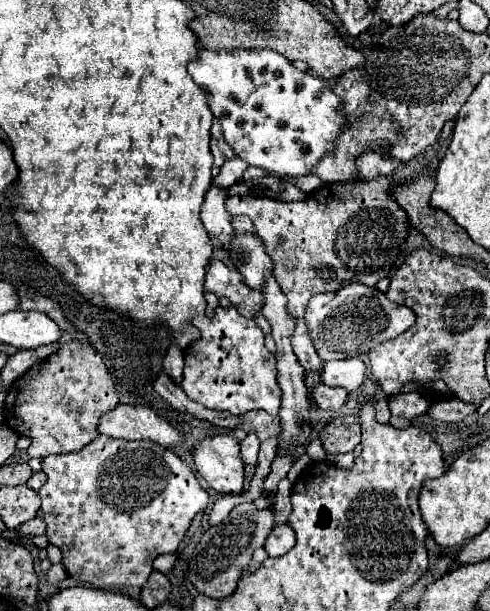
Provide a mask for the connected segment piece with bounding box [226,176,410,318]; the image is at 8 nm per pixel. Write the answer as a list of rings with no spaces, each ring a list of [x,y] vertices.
[[[374,178],[374,180],[358,180],[346,184],[326,184],[322,190],[310,194],[300,202],[282,202],[262,196],[230,196],[226,200],[226,210],[230,216],[246,214],[250,216],[258,236],[266,244],[266,252],[274,258],[274,278],[286,294],[288,314],[294,318],[302,318],[306,304],[312,294],[318,292],[334,292],[350,282],[362,282],[368,286],[376,286],[382,278],[386,278],[400,254],[400,244],[406,240],[410,222],[408,214],[398,206],[394,198],[394,190],[398,184],[406,180],[394,178]]]

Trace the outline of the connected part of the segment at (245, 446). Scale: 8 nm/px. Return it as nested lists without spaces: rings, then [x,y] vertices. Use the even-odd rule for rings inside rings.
[[[248,434],[246,440],[242,442],[240,458],[242,458],[244,466],[250,466],[250,468],[258,466],[258,444],[260,444],[260,440],[254,434]]]

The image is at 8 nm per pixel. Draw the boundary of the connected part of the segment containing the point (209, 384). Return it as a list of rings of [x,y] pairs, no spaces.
[[[218,306],[214,316],[194,316],[192,326],[200,330],[200,340],[184,350],[182,390],[186,396],[206,408],[228,410],[240,416],[250,410],[278,414],[280,388],[276,382],[276,358],[264,346],[264,332],[254,320],[246,320],[232,306]]]

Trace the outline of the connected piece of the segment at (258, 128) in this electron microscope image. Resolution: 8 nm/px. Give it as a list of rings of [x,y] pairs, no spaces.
[[[200,48],[198,58],[188,64],[188,72],[194,82],[212,96],[208,98],[208,106],[222,126],[222,136],[226,144],[230,144],[234,154],[242,158],[248,166],[262,168],[266,174],[276,174],[284,178],[310,176],[324,156],[334,154],[336,140],[348,122],[346,114],[340,110],[342,100],[334,94],[328,80],[294,68],[292,62],[272,50]]]

